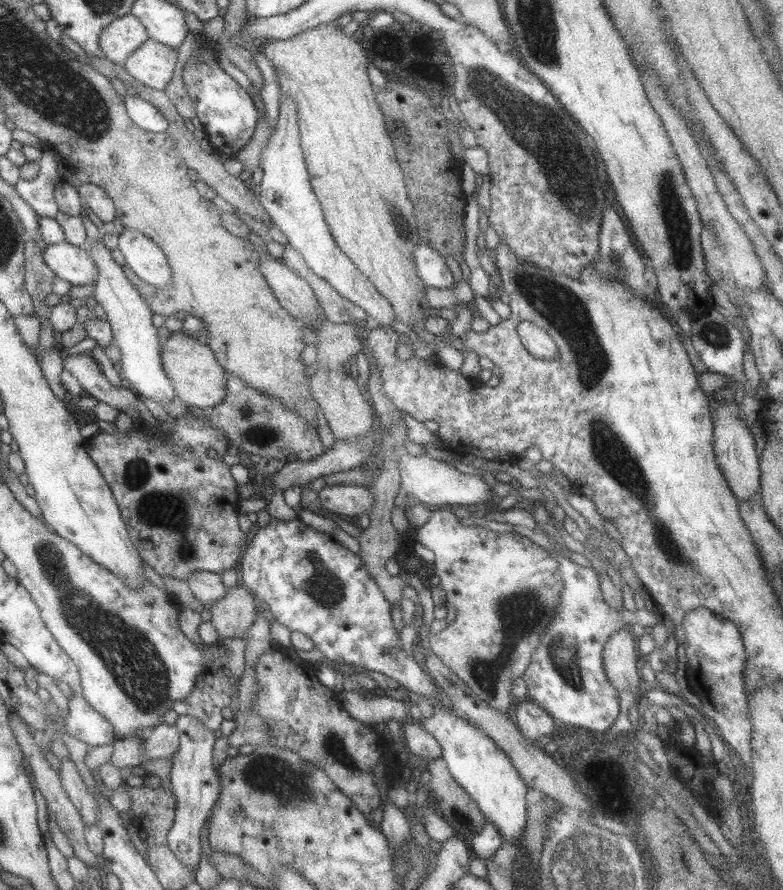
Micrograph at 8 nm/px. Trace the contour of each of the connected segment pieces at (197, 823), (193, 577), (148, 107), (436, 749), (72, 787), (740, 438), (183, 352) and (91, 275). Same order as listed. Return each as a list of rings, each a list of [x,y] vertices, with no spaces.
[[[179,715],[175,725],[180,734],[180,745],[172,757],[171,785],[177,803],[175,819],[167,836],[168,847],[184,866],[197,868],[203,856],[202,838],[200,838],[202,828],[215,807],[221,787],[217,768],[212,762],[212,749],[218,733],[203,725],[196,717],[188,715]]]
[[[197,570],[187,578],[194,597],[204,606],[210,606],[226,596],[227,588],[222,583],[221,573]]]
[[[125,94],[124,106],[129,118],[138,127],[149,132],[165,132],[168,129],[168,120],[151,102],[136,95]]]
[[[408,719],[404,721],[401,729],[404,731],[408,752],[413,754],[416,759],[421,757],[435,759],[441,756],[442,747],[432,735],[428,735],[421,723]]]
[[[70,757],[62,758],[59,776],[69,799],[78,809],[85,824],[98,826],[99,808],[97,800],[90,794],[88,787],[84,784],[82,777],[76,770],[76,764]]]
[[[724,401],[714,403],[713,412],[716,420],[716,428],[714,431],[714,452],[716,463],[722,472],[724,479],[728,482],[728,487],[736,496],[737,502],[746,501],[761,491],[761,472],[758,452],[756,452],[756,443],[750,432],[750,427],[746,427],[745,423],[738,417],[737,406],[740,403],[732,401],[724,403]]]
[[[172,332],[168,340],[163,340],[161,357],[164,370],[172,381],[178,402],[196,411],[207,411],[226,398],[228,373],[217,361],[214,351],[198,338],[191,338],[182,332]]]
[[[64,240],[46,245],[43,252],[44,263],[55,272],[57,278],[76,286],[90,285],[96,280],[96,265],[85,247],[79,247]]]

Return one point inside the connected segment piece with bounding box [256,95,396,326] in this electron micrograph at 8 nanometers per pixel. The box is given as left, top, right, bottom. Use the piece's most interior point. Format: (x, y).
(285, 192)

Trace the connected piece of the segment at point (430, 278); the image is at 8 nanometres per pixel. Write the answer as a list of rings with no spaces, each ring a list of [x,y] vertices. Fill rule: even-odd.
[[[423,238],[419,240],[415,250],[414,266],[419,272],[420,278],[428,287],[452,288],[454,277],[452,271],[439,252],[434,250]]]

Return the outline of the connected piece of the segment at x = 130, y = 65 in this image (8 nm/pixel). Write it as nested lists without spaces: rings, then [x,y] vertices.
[[[149,39],[128,57],[123,67],[142,84],[164,91],[171,81],[177,61],[177,50]]]

